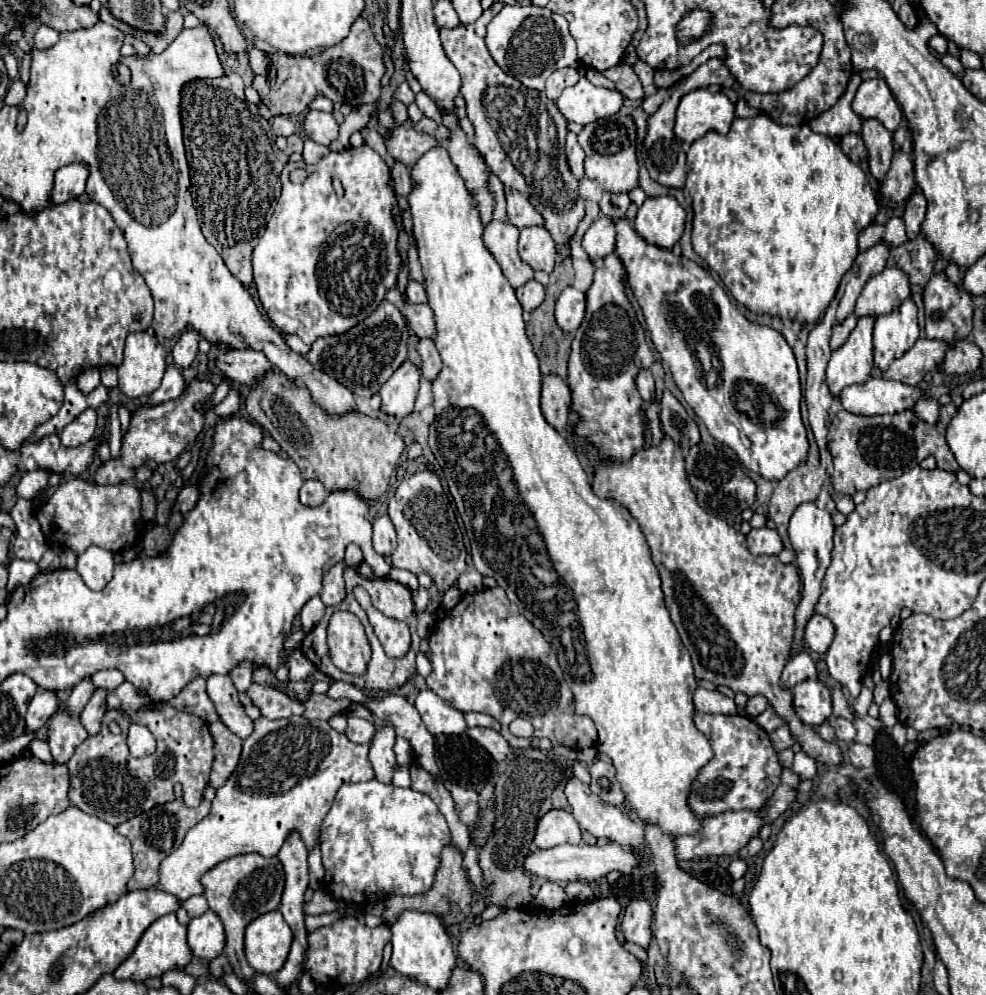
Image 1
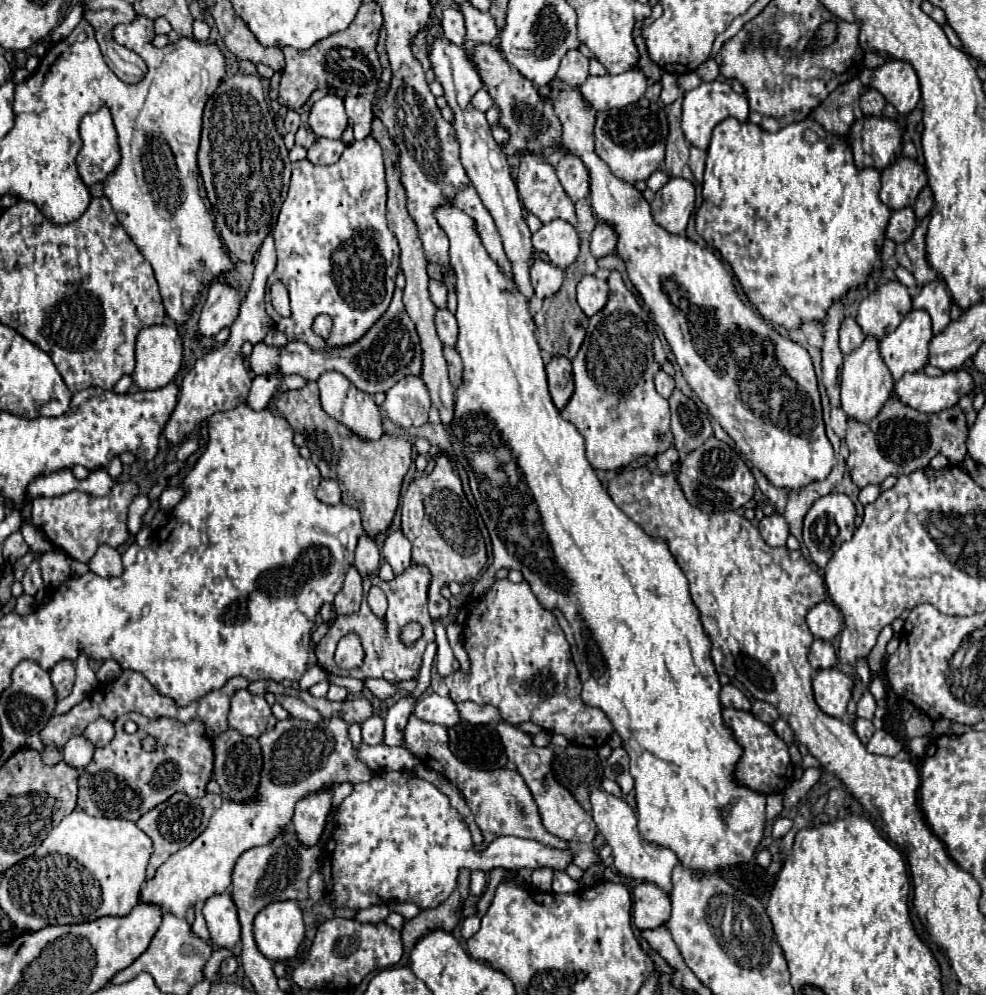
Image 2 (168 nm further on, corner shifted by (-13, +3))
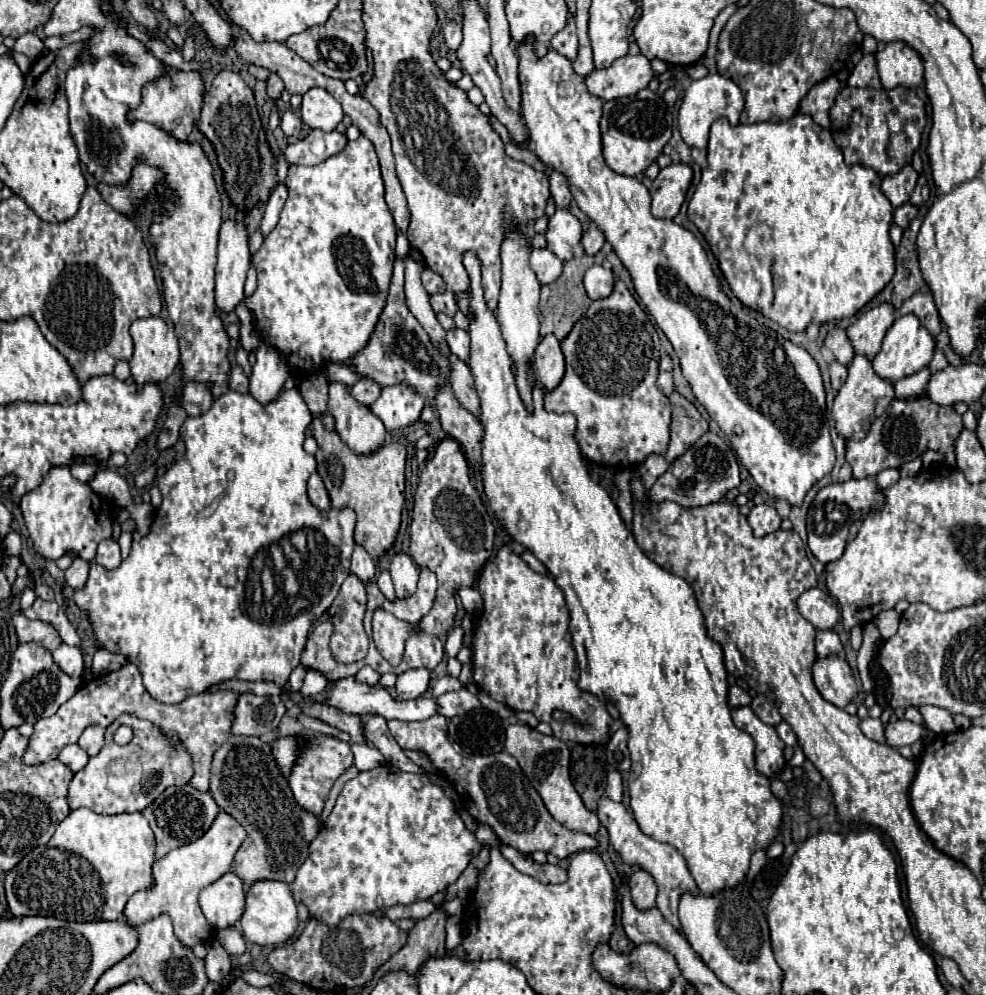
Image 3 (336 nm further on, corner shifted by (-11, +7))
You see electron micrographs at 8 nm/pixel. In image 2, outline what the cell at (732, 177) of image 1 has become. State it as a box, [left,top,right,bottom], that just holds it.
[697,117,891,329]

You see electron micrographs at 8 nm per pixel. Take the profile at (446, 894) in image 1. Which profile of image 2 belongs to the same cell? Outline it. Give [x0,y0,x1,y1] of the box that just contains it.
[399,869,469,965]

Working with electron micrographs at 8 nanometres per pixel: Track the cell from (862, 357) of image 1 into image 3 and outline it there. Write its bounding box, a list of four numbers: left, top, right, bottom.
[833,355,895,439]

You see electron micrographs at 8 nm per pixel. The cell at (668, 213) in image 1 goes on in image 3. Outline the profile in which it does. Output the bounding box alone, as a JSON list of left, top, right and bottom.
[649,163,693,219]

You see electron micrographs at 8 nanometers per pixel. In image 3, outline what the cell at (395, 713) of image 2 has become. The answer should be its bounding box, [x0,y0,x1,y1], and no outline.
[395,669,431,701]

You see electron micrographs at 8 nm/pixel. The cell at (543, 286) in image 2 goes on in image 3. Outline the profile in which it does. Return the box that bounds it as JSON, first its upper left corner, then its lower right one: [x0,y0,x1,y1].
[529,249,563,285]

